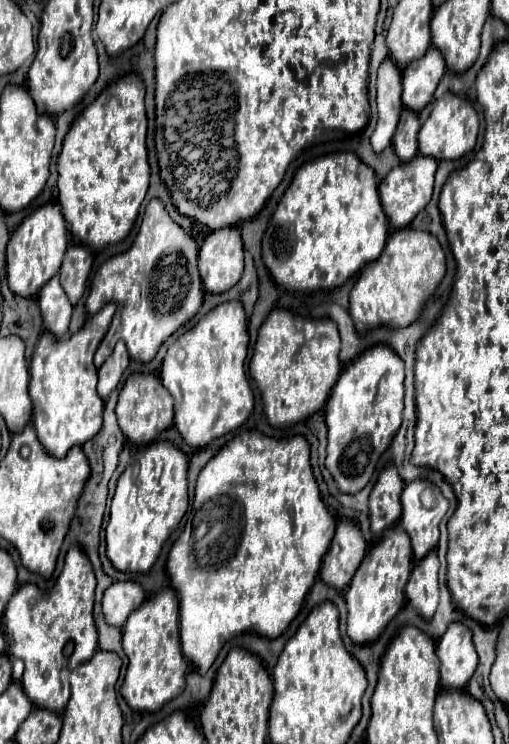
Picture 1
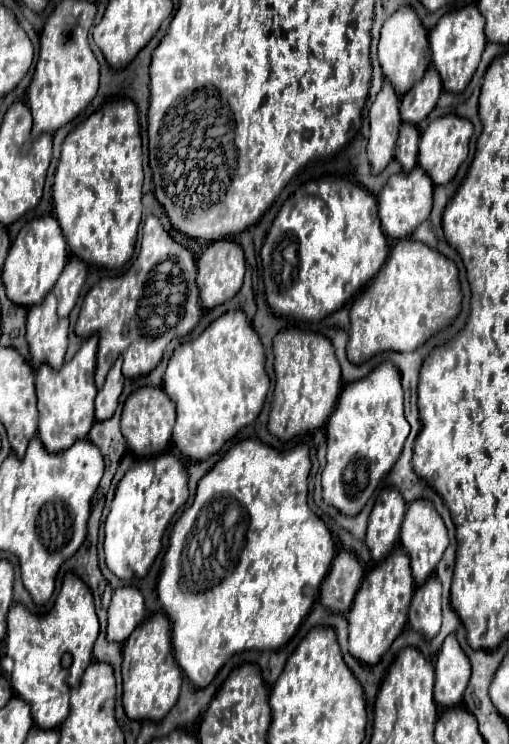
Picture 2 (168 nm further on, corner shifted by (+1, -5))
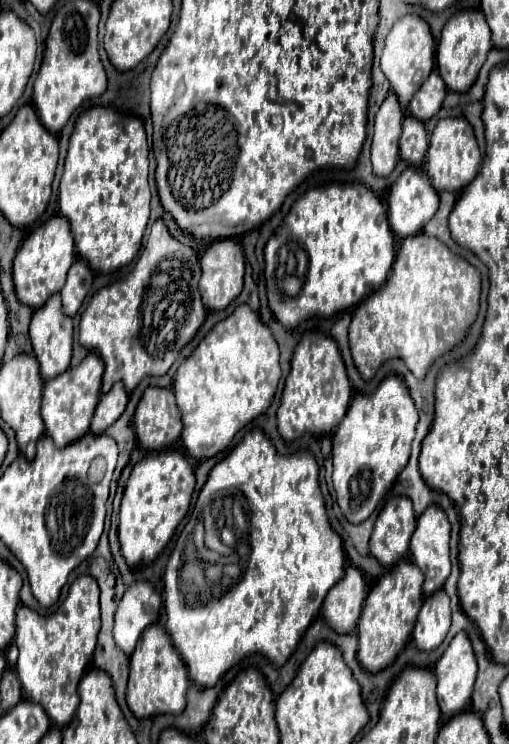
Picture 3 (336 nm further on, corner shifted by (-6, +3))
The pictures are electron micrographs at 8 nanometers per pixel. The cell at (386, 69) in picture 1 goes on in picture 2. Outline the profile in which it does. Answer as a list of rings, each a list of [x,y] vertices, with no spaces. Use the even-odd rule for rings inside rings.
[[[383,82],[381,92],[377,94],[371,110],[369,110],[371,134],[367,144],[369,162],[373,174],[379,174],[393,158],[397,132],[399,132],[399,94],[395,92],[391,82]]]

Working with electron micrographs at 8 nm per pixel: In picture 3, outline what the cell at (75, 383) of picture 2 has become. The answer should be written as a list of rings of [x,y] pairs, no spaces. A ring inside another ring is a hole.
[[[88,354],[80,366],[66,370],[64,374],[48,380],[42,392],[42,418],[46,424],[46,434],[56,442],[56,446],[68,446],[80,440],[88,428],[94,408],[100,398],[100,382],[104,374],[104,364],[100,356]]]

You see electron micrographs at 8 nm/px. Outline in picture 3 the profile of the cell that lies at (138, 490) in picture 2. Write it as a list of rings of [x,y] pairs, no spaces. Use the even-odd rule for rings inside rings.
[[[180,450],[150,452],[132,468],[118,516],[120,550],[128,566],[152,564],[160,556],[190,508],[194,486],[194,466]]]

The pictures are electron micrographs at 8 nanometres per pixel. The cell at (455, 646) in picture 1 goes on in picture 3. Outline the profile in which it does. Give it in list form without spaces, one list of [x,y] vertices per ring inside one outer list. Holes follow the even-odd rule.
[[[464,632],[456,634],[436,668],[438,682],[438,704],[444,718],[452,718],[464,712],[472,698],[472,688],[476,680],[476,656],[472,654],[472,644]]]

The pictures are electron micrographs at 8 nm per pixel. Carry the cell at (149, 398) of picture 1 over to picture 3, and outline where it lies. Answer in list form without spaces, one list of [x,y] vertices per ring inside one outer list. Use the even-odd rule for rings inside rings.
[[[148,386],[136,408],[136,436],[142,448],[160,450],[172,446],[182,432],[182,416],[174,392]]]

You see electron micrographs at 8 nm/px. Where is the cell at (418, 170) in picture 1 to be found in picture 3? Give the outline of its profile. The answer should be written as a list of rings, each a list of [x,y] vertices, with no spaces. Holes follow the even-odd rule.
[[[406,168],[388,196],[388,222],[398,238],[420,234],[438,210],[438,192],[420,168]]]

